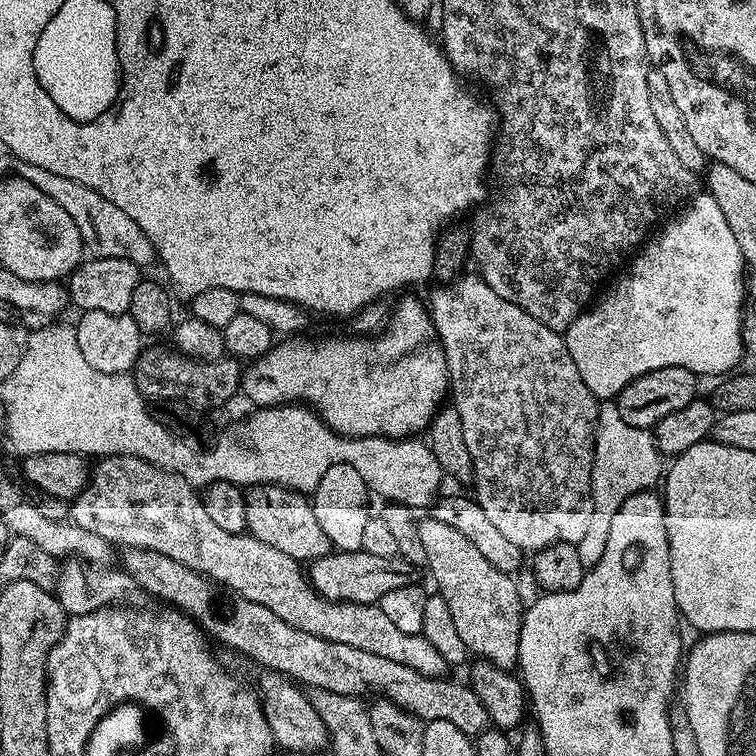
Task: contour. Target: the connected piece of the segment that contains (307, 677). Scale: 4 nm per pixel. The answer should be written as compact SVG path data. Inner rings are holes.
M130 548L123 554L123 571L138 588L166 600L170 603L167 605L195 621L213 641L216 639L218 643L241 652L246 659L261 664L261 669L281 672L308 690L316 688L359 698L389 700L419 720L450 722L458 726L462 734L473 738L489 727L486 706L482 706L478 694L474 694L467 683L418 674L418 670L410 670L410 666L402 666L402 662L393 662L390 658L378 658L378 654L370 654L370 650L358 650L358 646L346 646L342 642L330 642L306 634L306 630L282 622L274 610L266 610L266 606L258 606L258 602L250 602L241 596L224 601L220 597L221 589L207 576L166 558L166 554L142 548Z

